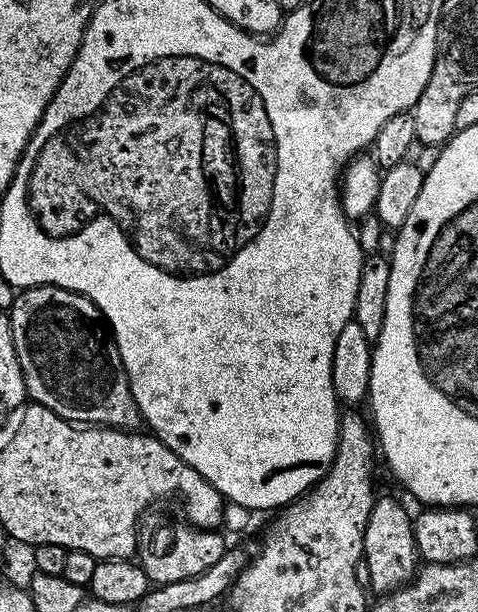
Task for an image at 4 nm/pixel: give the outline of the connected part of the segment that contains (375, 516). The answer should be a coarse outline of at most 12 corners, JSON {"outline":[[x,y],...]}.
{"outline":[[374,499],[363,556],[377,594],[419,571],[411,512]]}

